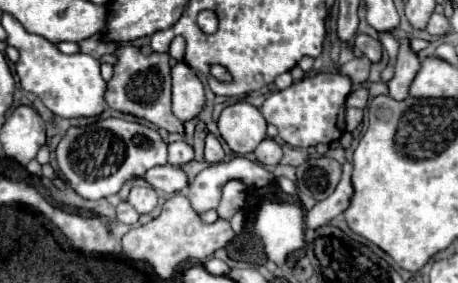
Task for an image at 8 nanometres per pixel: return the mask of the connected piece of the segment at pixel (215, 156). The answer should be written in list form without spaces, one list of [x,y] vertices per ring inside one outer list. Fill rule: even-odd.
[[[206,135],[206,147],[204,147],[204,159],[208,163],[218,163],[224,159],[224,151],[220,141],[214,135]]]

